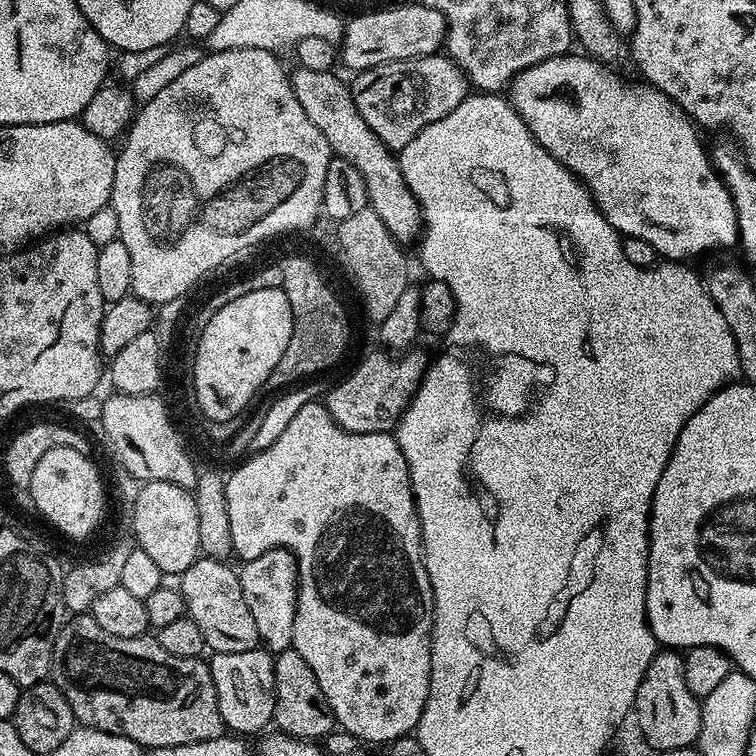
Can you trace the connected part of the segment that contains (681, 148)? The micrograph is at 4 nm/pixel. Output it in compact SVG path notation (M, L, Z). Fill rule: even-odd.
M565 54L555 56L546 62L538 62L538 66L530 66L522 70L512 79L510 85L510 103L520 120L526 122L529 133L534 137L536 143L544 147L544 151L551 154L552 158L560 163L561 168L567 168L571 175L575 176L579 183L586 186L586 191L592 196L592 203L600 215L606 218L610 226L614 226L621 237L633 236L643 238L654 246L657 257L668 262L688 262L691 256L700 256L703 252L712 252L715 248L728 248L737 243L740 231L736 221L736 211L732 195L728 193L728 187L720 181L716 170L712 166L709 149L700 145L701 133L697 125L690 117L669 98L665 92L657 92L651 86L640 84L623 84L615 76L611 67L605 66L598 60L589 58L587 55L572 56Z

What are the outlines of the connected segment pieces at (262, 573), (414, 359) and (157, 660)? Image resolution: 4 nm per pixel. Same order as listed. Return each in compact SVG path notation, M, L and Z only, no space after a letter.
M287 548L266 550L266 554L258 554L258 558L243 561L239 574L242 594L246 594L246 606L250 606L250 614L258 625L260 644L273 654L292 647L298 591L295 556Z
M404 350L396 355L379 351L370 353L341 384L333 383L327 392L328 413L348 432L392 432L406 415L429 371L429 357L417 350Z
M76 614L65 623L64 629L58 634L54 642L54 654L52 655L51 683L70 702L70 710L76 716L77 725L102 730L106 734L118 734L122 738L130 738L145 750L161 748L162 746L182 746L190 742L206 742L225 735L226 729L222 722L222 714L218 710L218 694L214 690L214 678L210 674L207 663L200 658L178 658L170 654L170 650L162 650L162 646L151 635L145 634L134 638L122 638L102 630L98 622L91 614Z

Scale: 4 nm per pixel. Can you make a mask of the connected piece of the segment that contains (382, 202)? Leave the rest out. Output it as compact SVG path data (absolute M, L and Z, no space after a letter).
M296 66L290 72L294 98L298 98L298 106L306 110L306 118L322 130L326 142L332 147L333 153L339 159L350 162L358 174L366 182L366 194L368 195L368 207L386 222L386 230L395 238L401 246L408 246L412 239L419 237L422 232L422 209L416 201L416 193L410 190L406 178L402 178L400 161L381 142L378 134L362 122L362 114L354 106L351 87L336 77L335 71L306 70Z

